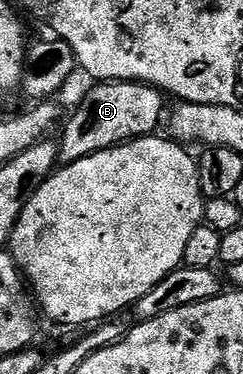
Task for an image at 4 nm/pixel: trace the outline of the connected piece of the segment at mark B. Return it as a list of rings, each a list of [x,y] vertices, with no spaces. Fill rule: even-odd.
[[[98,82],[82,98],[82,103],[74,110],[74,115],[65,119],[61,127],[62,138],[57,139],[58,160],[62,166],[70,166],[76,160],[84,160],[96,152],[110,150],[124,142],[132,142],[136,138],[153,135],[158,125],[163,125],[164,115],[167,113],[167,95],[154,86],[145,86],[143,82]]]

